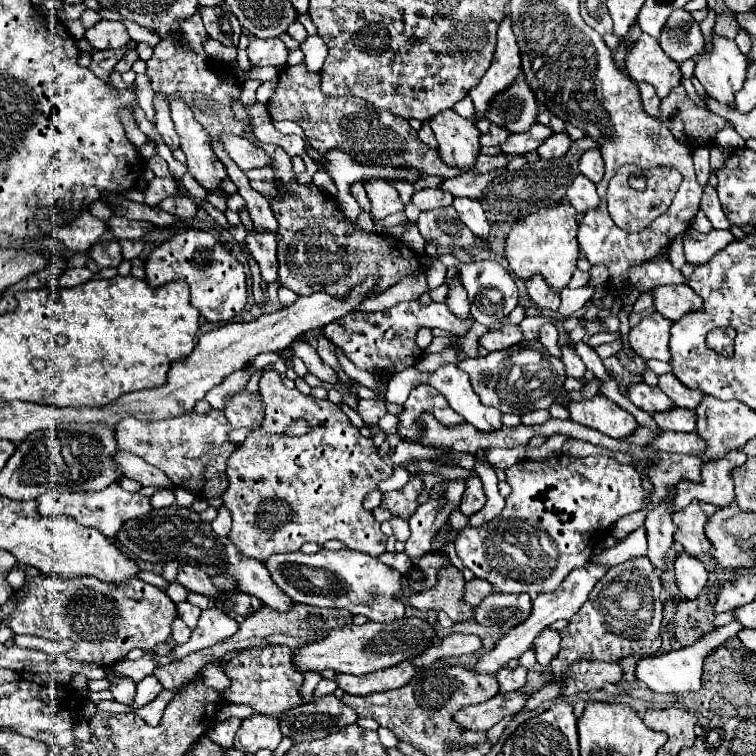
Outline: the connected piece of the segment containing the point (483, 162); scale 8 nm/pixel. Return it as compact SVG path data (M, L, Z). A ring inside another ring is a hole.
M482 154L480 158L476 158L476 168L478 172L490 172L494 168L504 168L508 164L508 156L506 154L498 154L498 156L488 156Z

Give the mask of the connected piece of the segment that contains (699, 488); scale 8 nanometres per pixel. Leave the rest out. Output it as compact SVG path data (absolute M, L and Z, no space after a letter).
M736 450L728 452L720 460L708 460L702 464L702 482L682 480L678 484L678 494L674 498L674 512L682 510L692 500L710 502L714 506L724 506L734 502L732 470L746 462L746 454Z

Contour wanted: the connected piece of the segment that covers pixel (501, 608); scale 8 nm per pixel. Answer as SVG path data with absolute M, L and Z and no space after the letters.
M490 594L474 612L474 620L484 626L496 626L508 632L516 624L524 622L532 612L532 598L524 594Z

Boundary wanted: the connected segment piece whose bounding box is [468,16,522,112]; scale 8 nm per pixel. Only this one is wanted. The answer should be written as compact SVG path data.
M506 16L498 28L498 40L496 40L496 52L494 52L492 66L482 76L480 84L476 84L472 92L468 92L470 98L474 100L476 112L480 110L486 112L488 102L516 80L520 72L520 62L522 60L520 60L516 36L512 32L512 20Z

